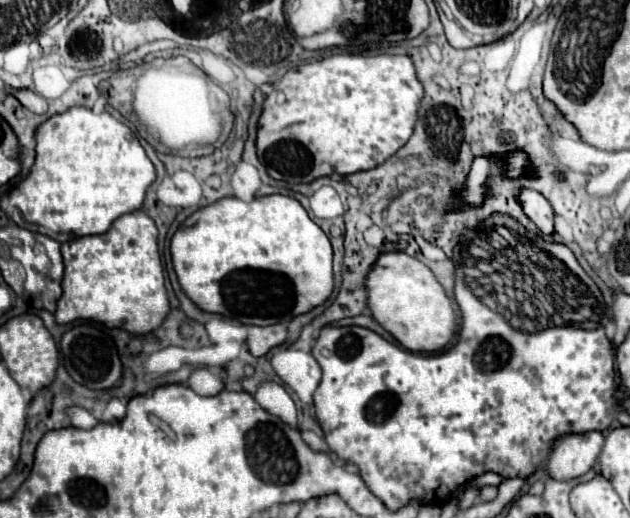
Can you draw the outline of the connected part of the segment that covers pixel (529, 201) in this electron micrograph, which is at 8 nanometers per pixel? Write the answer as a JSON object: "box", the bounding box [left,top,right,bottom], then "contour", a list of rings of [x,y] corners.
{"box":[517,187,553,233],"contour":[[[521,187],[517,201],[523,207],[525,215],[541,229],[541,233],[553,233],[553,209],[541,193]]]}

